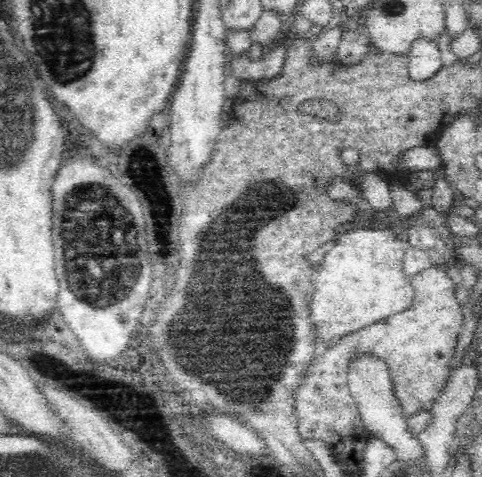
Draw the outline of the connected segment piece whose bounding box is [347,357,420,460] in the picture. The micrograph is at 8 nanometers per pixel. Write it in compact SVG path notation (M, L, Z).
M362 357L354 361L347 376L349 391L358 405L359 414L369 426L372 434L395 446L397 458L416 458L420 456L420 443L406 429L406 417L402 417L397 399L390 389L390 373L386 365L374 357Z

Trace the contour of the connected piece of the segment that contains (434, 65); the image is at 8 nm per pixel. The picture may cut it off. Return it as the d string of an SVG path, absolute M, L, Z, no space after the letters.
M418 40L411 46L407 55L410 80L422 82L430 80L443 66L440 59L440 49L434 41Z

